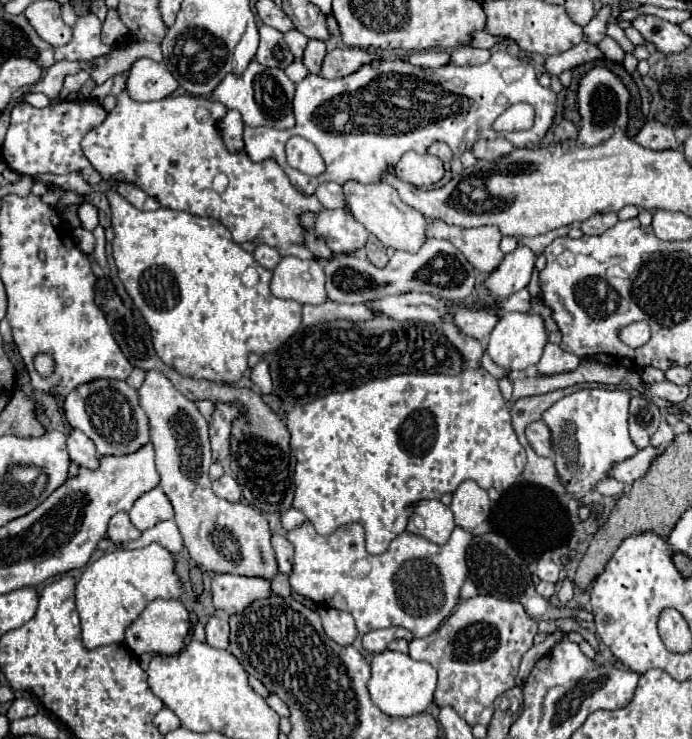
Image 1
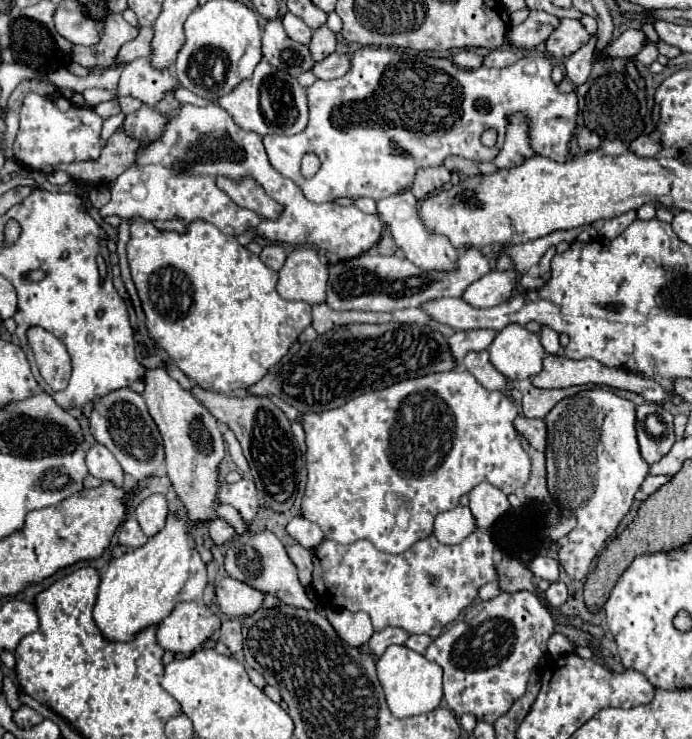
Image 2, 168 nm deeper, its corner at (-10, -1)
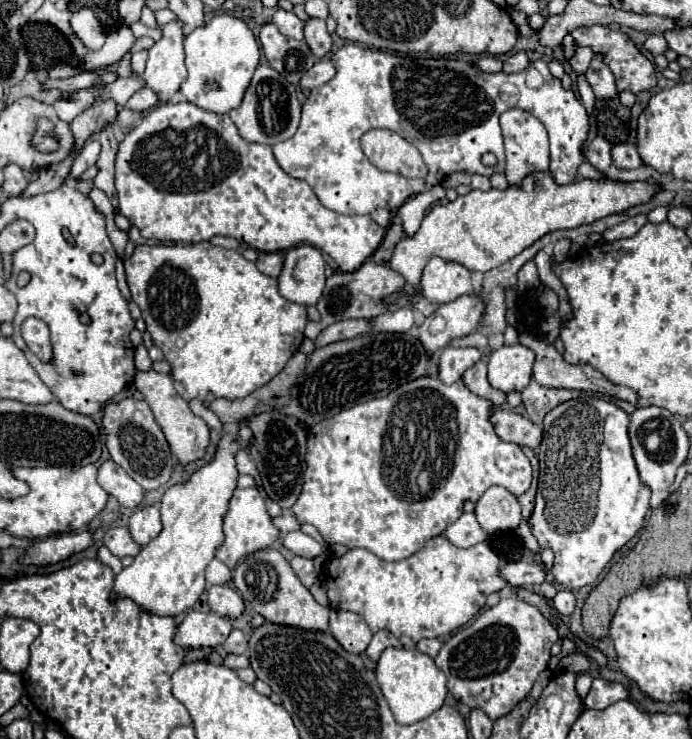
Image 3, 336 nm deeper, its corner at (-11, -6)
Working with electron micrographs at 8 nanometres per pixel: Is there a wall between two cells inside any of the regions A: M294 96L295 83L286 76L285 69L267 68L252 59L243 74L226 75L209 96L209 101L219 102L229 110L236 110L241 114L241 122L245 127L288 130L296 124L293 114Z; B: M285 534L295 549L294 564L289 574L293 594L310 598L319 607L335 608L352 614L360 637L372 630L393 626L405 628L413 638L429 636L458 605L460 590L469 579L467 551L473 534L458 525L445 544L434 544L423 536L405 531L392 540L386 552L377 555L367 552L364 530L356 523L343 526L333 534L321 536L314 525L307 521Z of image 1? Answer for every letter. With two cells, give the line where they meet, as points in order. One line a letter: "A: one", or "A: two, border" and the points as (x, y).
A: one
B: one

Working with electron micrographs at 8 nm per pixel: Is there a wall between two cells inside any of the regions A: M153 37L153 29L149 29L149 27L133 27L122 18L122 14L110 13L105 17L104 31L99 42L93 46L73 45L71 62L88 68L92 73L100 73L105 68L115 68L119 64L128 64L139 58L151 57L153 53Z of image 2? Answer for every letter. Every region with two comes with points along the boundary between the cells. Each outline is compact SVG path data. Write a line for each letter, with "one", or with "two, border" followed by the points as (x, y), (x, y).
A: two, border (139, 28), (138, 34), (117, 51), (116, 56), (108, 65), (109, 67)

